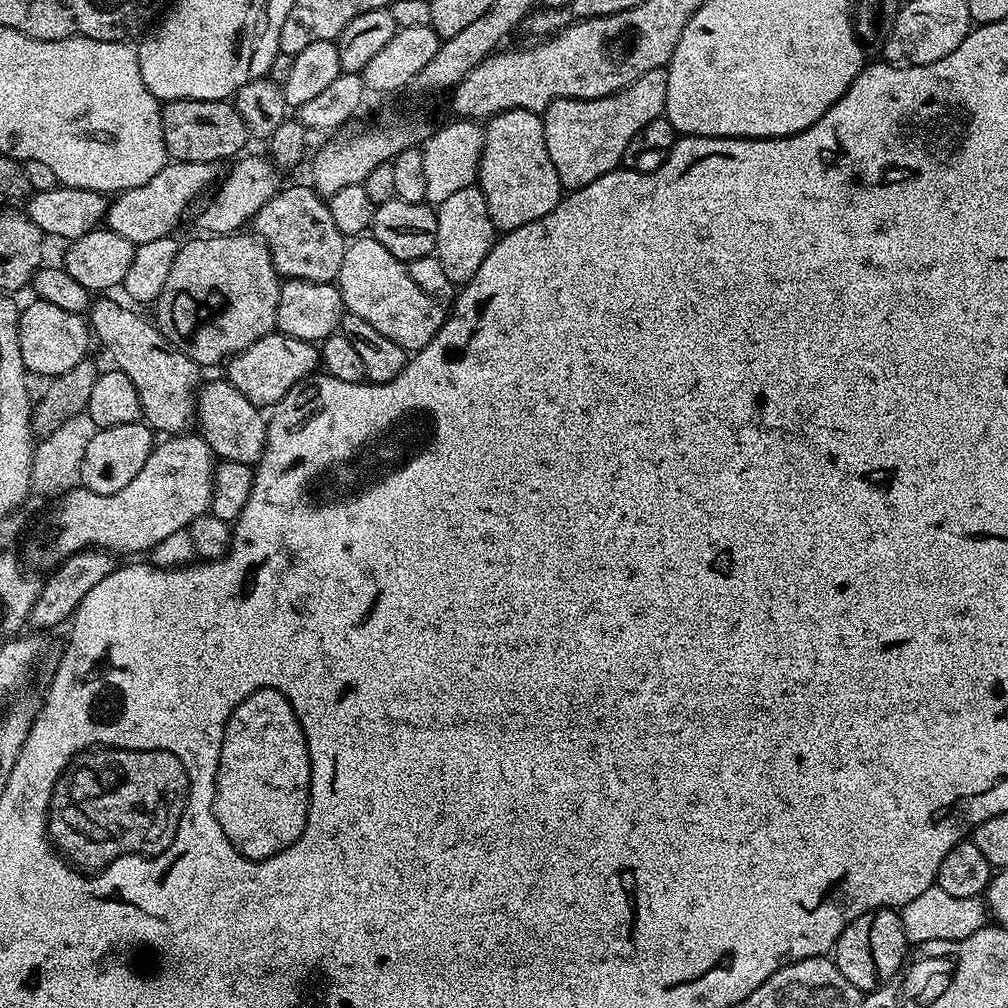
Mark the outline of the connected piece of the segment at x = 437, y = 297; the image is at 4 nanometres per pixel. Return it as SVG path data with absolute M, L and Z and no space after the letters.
M368 234L345 247L338 287L347 311L370 322L378 334L386 334L409 354L428 345L454 307L454 286L436 259L399 260Z

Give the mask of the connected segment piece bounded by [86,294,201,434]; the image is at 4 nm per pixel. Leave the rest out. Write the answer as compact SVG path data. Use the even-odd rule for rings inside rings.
M104 294L91 301L90 307L86 313L86 319L90 325L91 331L98 339L104 343L106 351L112 355L112 360L119 371L134 382L134 390L138 390L138 398L142 409L142 416L145 421L157 433L160 434L184 434L193 427L196 420L196 398L198 395L198 385L201 383L201 369L189 356L182 354L172 343L165 338L151 319L143 320L136 312L127 312L116 300L111 300L111 295Z

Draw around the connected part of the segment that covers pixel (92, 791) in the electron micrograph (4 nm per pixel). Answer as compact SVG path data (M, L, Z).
M125 748L89 750L76 757L56 783L48 807L48 839L52 847L80 870L99 870L119 856L158 856L174 842L178 822L188 801L188 775L172 752L143 752Z

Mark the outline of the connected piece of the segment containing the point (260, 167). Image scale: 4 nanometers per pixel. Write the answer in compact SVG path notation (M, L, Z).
M261 155L262 157L247 156L237 159L231 165L233 168L229 170L228 177L225 175L215 185L214 191L211 193L213 196L209 198L208 205L201 210L196 224L205 233L239 233L243 229L240 227L243 224L245 227L252 217L258 214L258 210L262 210L262 206L266 206L266 202L270 202L270 198L280 191L282 187L282 181L280 181L281 173L271 159L265 158L263 155Z

